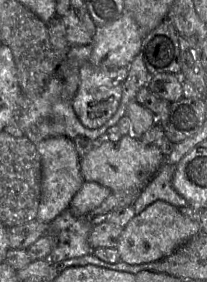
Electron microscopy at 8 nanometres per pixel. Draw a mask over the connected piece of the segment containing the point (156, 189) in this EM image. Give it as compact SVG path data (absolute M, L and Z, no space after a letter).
M163 164L138 199L133 203L135 213L142 212L155 201L165 201L177 208L188 206L188 202L173 188L172 179L176 166Z

